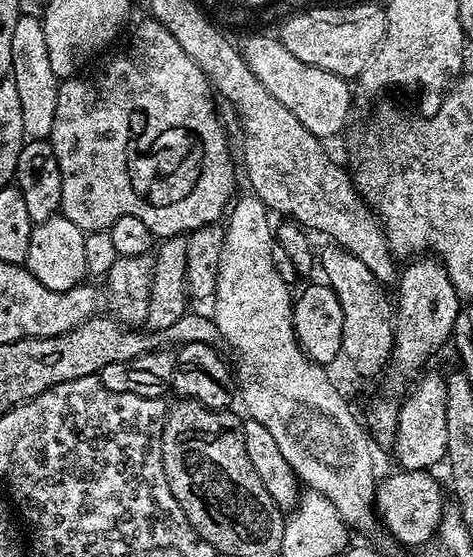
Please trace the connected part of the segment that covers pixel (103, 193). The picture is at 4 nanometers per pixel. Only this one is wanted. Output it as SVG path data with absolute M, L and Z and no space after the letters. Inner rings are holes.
M145 18L145 21L133 32L129 45L110 62L106 68L93 72L90 76L78 74L62 79L57 86L57 101L55 102L55 126L51 126L51 134L48 141L55 150L55 158L59 162L59 174L63 178L63 198L61 199L60 215L66 216L75 226L79 226L82 232L103 232L112 224L119 222L124 216L143 218L147 230L151 230L154 237L185 236L190 232L199 230L199 226L218 223L226 215L231 201L234 199L233 187L239 180L239 172L233 169L229 161L229 140L225 137L225 128L217 117L217 108L213 105L215 99L214 89L209 79L187 58L183 46L171 38L171 30L167 30L158 20Z

